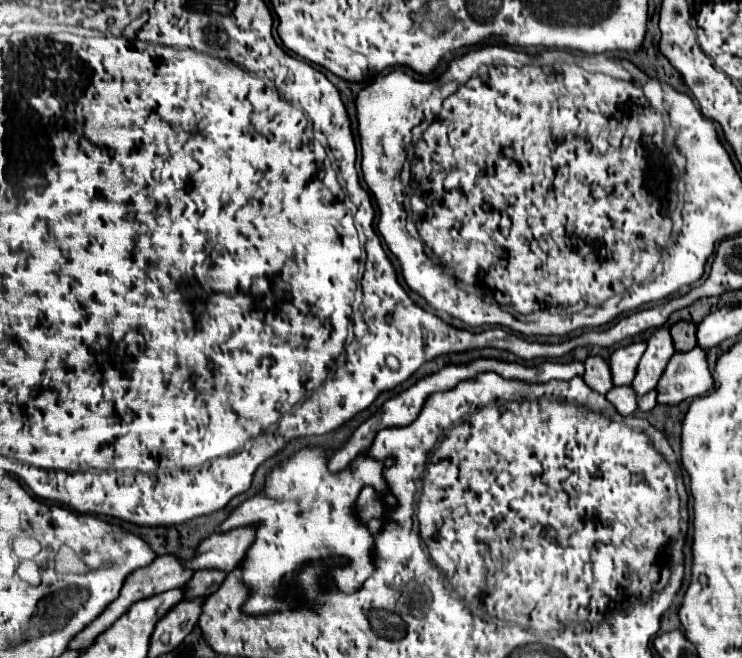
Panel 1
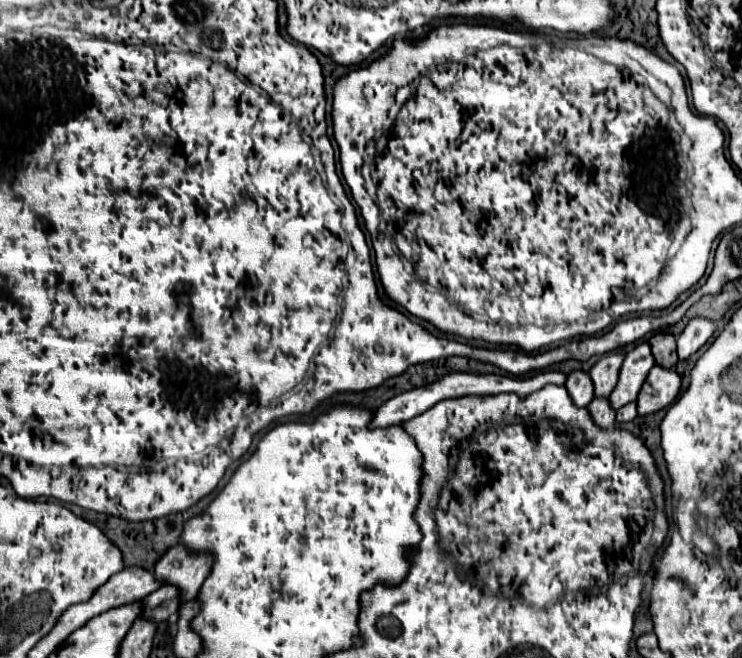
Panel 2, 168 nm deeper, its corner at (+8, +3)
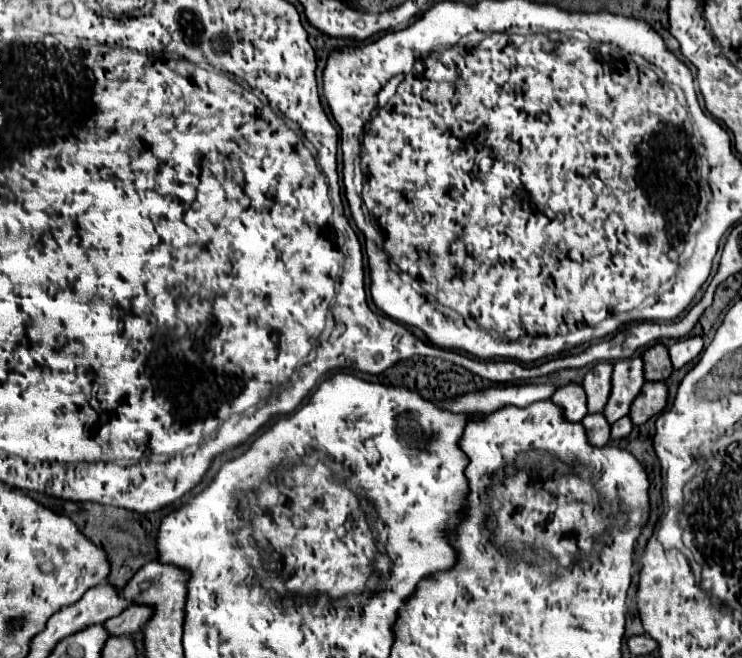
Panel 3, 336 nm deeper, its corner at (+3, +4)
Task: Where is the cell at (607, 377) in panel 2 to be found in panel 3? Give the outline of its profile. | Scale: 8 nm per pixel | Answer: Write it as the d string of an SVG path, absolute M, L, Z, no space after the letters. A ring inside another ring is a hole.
M600 362L584 376L584 390L588 396L588 412L602 412L604 404L610 396L610 380L612 380L612 364Z

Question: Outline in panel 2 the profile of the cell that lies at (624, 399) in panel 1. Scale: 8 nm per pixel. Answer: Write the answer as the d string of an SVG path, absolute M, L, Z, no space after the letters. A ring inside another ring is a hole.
M593 399L587 405L587 409L589 409L591 419L595 421L595 425L599 425L601 429L615 427L615 411L611 409L611 405L609 405L607 399Z

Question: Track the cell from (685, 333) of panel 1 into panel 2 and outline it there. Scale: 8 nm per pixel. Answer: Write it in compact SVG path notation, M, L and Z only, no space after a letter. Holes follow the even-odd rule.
M655 333L649 339L651 353L655 357L655 365L661 367L675 367L677 353L675 353L675 337L669 333Z

